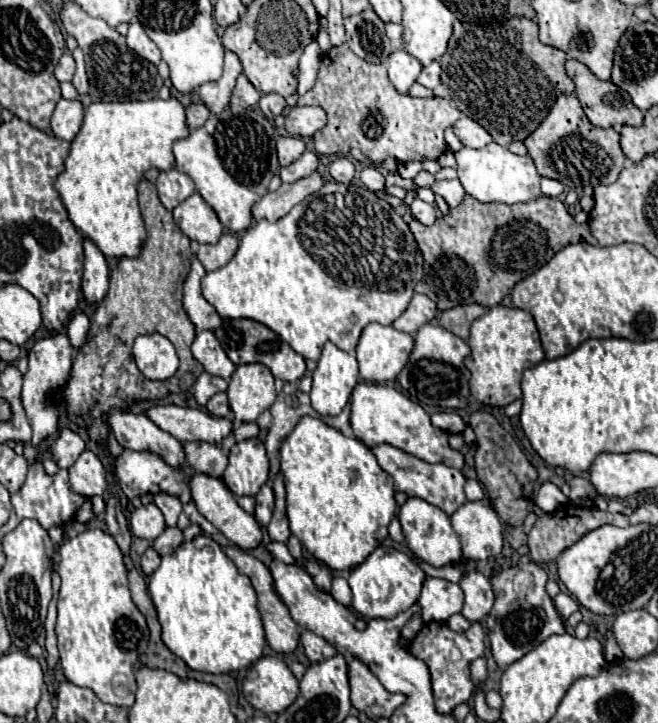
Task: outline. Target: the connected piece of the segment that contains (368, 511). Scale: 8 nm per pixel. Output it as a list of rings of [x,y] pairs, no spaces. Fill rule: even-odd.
[[[304,417],[280,447],[280,473],[286,487],[290,531],[300,539],[308,553],[330,569],[342,571],[360,565],[386,537],[388,525],[396,515],[394,481],[378,465],[372,451],[358,439],[344,437],[320,419]]]

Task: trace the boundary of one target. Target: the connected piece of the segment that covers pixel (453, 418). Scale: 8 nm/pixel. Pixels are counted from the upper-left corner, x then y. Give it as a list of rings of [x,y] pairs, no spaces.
[[[454,411],[434,413],[432,415],[432,425],[438,427],[438,429],[442,429],[442,431],[446,431],[446,433],[450,433],[450,435],[460,435],[466,429],[462,417],[458,413],[454,413]]]

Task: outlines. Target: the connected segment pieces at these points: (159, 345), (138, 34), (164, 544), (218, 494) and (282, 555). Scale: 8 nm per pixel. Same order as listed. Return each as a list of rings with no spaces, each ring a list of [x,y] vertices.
[[[158,333],[140,335],[136,339],[134,359],[138,369],[148,379],[168,379],[178,369],[178,355],[174,345]]]
[[[134,19],[134,21],[130,23],[126,41],[128,41],[128,47],[130,47],[132,51],[136,51],[140,57],[148,59],[148,61],[154,63],[154,65],[160,63],[160,49],[158,49],[156,43],[144,33],[144,29],[142,29],[142,25],[140,25],[138,19]]]
[[[172,527],[172,529],[166,529],[166,531],[152,543],[152,547],[154,547],[154,551],[156,551],[158,555],[168,555],[168,553],[176,551],[176,547],[180,547],[180,543],[182,543],[182,531],[180,531],[178,527]]]
[[[194,473],[192,479],[188,479],[188,487],[190,487],[190,495],[192,495],[192,501],[196,503],[198,511],[222,533],[226,535],[226,539],[230,539],[232,543],[236,543],[240,549],[256,549],[260,543],[262,543],[262,529],[260,525],[256,523],[254,515],[246,513],[236,497],[228,491],[228,487],[218,479],[218,477],[212,477],[212,475],[206,475],[206,473]]]
[[[270,542],[265,547],[273,553],[275,558],[286,564],[294,564],[296,561],[290,554],[287,545],[280,542]]]

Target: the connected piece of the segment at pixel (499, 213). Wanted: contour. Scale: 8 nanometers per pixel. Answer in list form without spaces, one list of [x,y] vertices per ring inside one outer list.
[[[466,195],[458,207],[450,207],[450,213],[438,217],[432,227],[412,223],[410,231],[414,233],[418,249],[424,255],[424,277],[416,285],[416,293],[424,293],[426,297],[430,297],[442,311],[466,303],[494,307],[504,299],[504,295],[512,291],[518,281],[546,265],[562,247],[574,243],[574,217],[568,213],[560,199],[538,197],[528,203],[502,205],[480,203]]]

